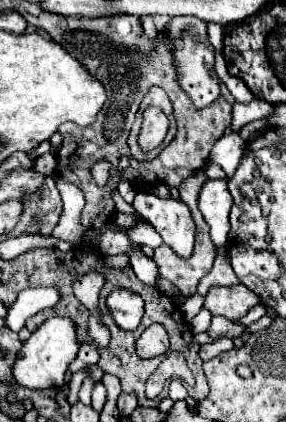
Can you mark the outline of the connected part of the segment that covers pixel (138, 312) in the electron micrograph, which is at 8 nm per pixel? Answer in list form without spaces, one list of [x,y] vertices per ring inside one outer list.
[[[116,289],[108,295],[106,305],[115,321],[120,321],[121,327],[134,331],[142,319],[142,297],[130,289]]]

